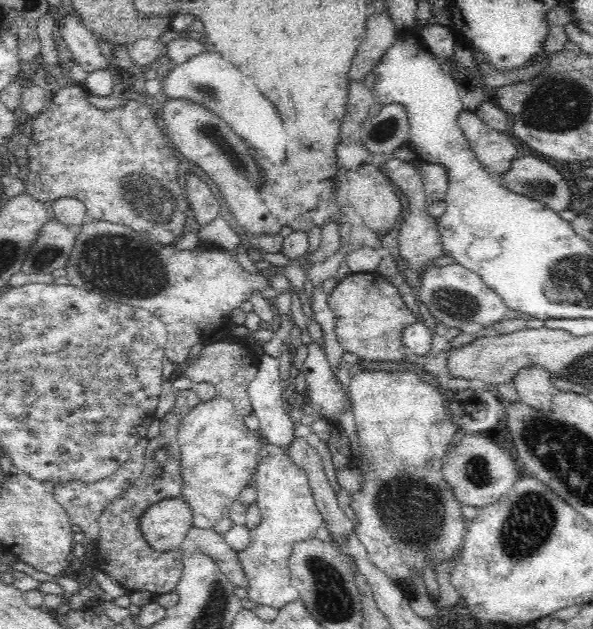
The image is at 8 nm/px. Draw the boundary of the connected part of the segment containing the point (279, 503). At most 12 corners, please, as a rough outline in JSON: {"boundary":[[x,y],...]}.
{"boundary":[[262,441],[261,523],[238,552],[250,601],[299,598],[288,558],[324,522],[306,472]]}

